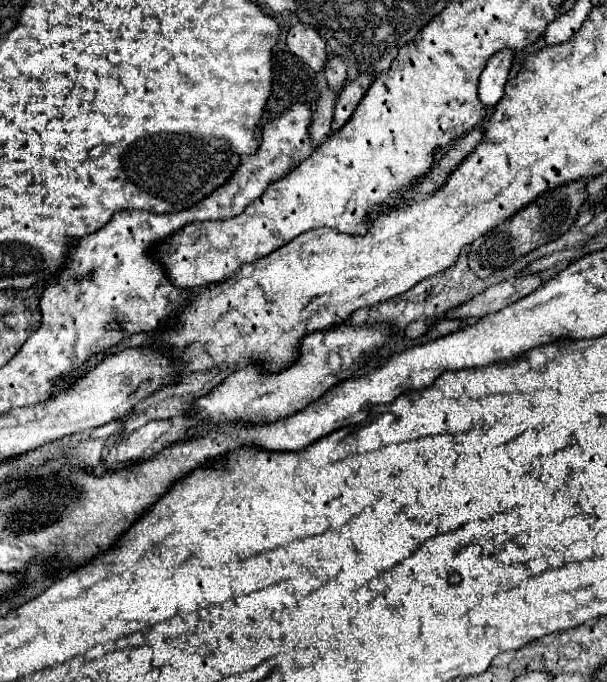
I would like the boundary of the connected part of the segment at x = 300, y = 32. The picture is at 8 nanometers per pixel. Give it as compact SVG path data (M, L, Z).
M295 24L289 28L287 34L287 46L289 50L299 56L305 64L309 64L315 72L321 72L327 64L327 52L325 52L325 40L317 36L317 32L305 24Z

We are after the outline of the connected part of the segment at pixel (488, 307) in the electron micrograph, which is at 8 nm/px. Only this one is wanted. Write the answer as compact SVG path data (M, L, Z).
M531 274L531 276L513 276L501 284L495 284L491 288L487 288L485 292L477 294L473 300L461 304L459 308L455 308L453 312L449 312L449 316L445 318L481 318L489 312L497 312L513 302L517 302L519 298L531 294L537 286L541 286L539 276Z

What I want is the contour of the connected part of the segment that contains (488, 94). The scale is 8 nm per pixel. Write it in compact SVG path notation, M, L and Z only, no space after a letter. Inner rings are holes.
M505 48L503 52L497 52L493 58L489 58L481 78L479 78L479 100L483 102L485 108L493 108L501 96L503 88L511 70L515 50Z

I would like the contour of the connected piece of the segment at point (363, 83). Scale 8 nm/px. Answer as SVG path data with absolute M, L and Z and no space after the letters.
M359 74L355 80L343 86L343 90L337 96L337 104L335 104L335 118L331 124L333 132L337 132L351 118L351 114L355 112L357 104L361 102L363 94L367 92L373 80L375 80L375 74Z

